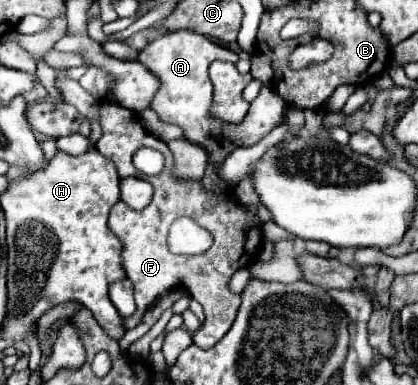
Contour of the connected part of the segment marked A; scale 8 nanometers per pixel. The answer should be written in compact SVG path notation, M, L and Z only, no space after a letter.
M189 30L167 32L165 36L149 42L139 52L137 60L143 62L161 80L161 88L151 102L151 108L157 112L157 116L163 122L181 126L185 130L185 140L199 144L209 152L209 166L207 166L207 172L203 176L203 186L211 192L221 194L221 196L227 194L229 186L217 176L217 168L235 148L253 146L267 132L271 132L275 126L279 126L283 112L285 112L285 100L281 100L277 90L270 84L265 84L259 92L259 96L251 102L251 108L245 116L245 122L223 124L223 122L215 120L209 112L209 106L213 100L213 90L211 90L211 82L209 82L209 74L207 74L209 64L213 60L225 60L225 62L237 64L239 56L233 50L219 46L217 42L213 42L205 36L199 36L195 32L189 32Z

